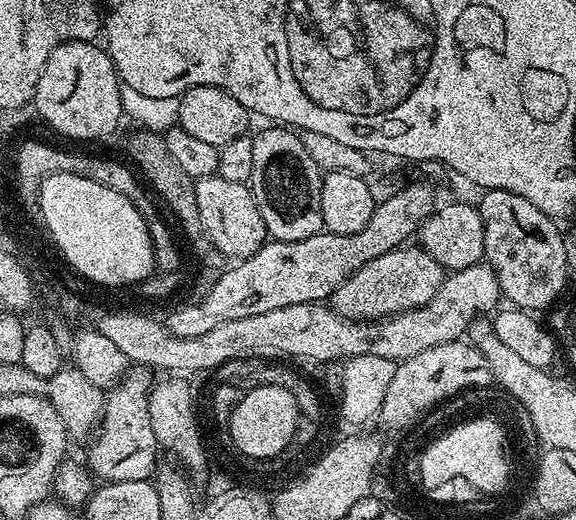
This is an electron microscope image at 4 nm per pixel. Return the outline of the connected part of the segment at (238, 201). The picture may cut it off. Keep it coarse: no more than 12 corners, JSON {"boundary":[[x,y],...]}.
{"boundary":[[248,184],[193,186],[205,236],[230,261],[267,243]]}

